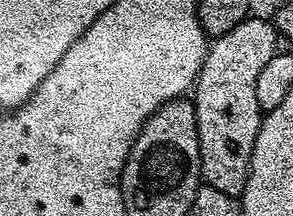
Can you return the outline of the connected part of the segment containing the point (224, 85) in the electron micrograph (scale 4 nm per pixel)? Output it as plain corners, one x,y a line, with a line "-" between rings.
249,16
236,23
232,31
213,38
192,90
202,180
229,197
241,198
246,186
252,147
256,147
256,135
264,116
260,103
256,103
256,79
268,59
274,57
277,34
273,20

